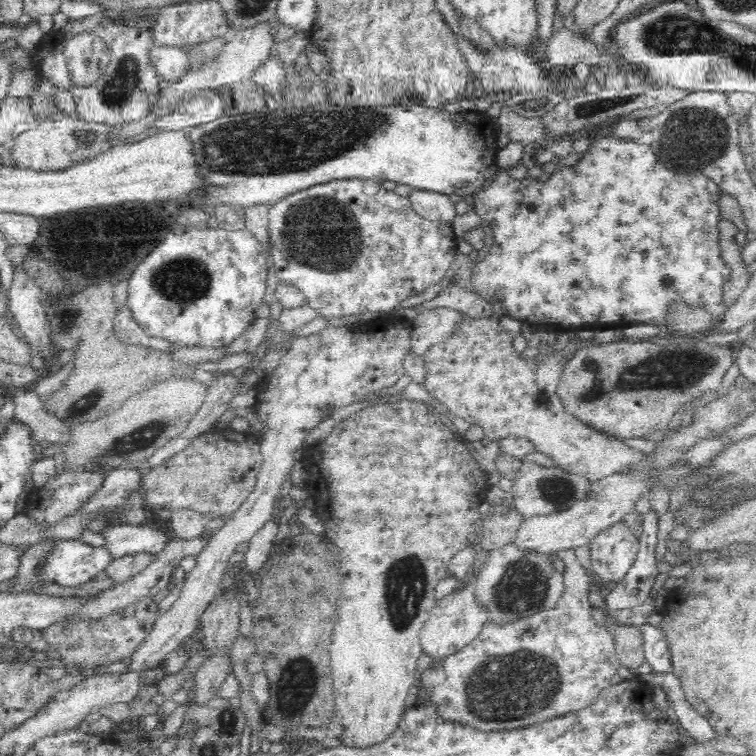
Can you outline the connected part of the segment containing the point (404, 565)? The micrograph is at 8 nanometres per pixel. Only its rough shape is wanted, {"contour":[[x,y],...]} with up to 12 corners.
{"contour":[[414,400],[303,459],[341,575],[336,706],[374,744],[419,685],[489,477]]}

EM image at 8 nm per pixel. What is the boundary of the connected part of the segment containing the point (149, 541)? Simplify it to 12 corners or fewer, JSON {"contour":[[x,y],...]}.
{"contour":[[114,522],[100,530],[112,557],[160,552],[166,534],[148,525]]}

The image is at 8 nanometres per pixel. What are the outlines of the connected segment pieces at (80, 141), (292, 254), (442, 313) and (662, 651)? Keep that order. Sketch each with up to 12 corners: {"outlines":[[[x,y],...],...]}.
{"outlines":[[[42,120],[8,146],[14,167],[71,168],[98,156],[112,128]],[[380,179],[271,203],[271,262],[326,319],[445,277],[452,222]],[[424,310],[411,321],[411,348],[424,355],[454,328],[460,312]],[[653,624],[639,627],[645,660],[655,673],[673,674],[664,633]]]}

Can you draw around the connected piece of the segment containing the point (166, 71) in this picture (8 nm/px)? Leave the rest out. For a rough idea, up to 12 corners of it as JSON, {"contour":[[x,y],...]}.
{"contour":[[153,42],[147,55],[160,79],[191,69],[188,48]]}

